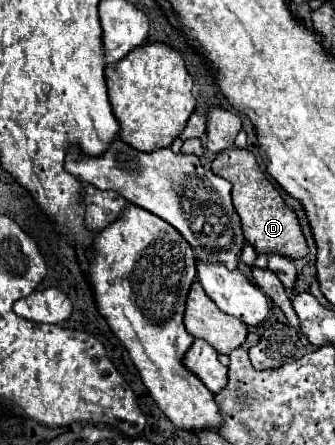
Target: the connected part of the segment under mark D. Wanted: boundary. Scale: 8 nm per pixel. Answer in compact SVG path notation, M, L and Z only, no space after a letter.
M231 147L229 151L217 155L211 163L211 171L221 175L223 179L233 183L233 205L241 215L245 239L255 247L257 253L277 253L287 259L301 259L307 255L307 243L301 233L301 225L295 213L283 203L281 195L273 187L269 179L265 179L263 171L257 165L257 159L251 151Z

